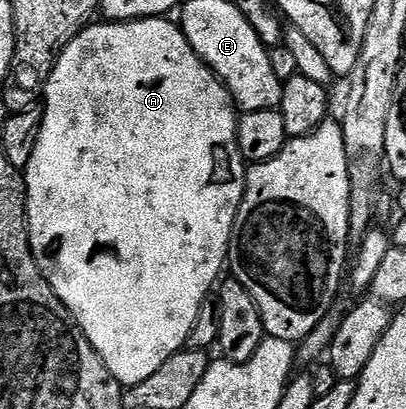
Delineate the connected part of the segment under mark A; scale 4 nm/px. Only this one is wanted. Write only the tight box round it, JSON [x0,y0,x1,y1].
[25,17,248,387]

